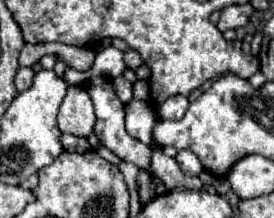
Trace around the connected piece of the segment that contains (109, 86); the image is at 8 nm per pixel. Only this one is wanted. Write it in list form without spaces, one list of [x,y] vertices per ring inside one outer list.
[[[93,77],[85,83],[85,89],[93,101],[93,107],[95,107],[95,115],[97,115],[97,123],[95,123],[95,135],[99,137],[101,145],[107,147],[109,151],[113,151],[119,159],[123,161],[129,161],[129,163],[135,163],[137,167],[143,167],[147,171],[149,169],[149,163],[151,163],[151,147],[143,145],[139,139],[131,137],[125,129],[125,107],[123,103],[119,101],[119,97],[115,95],[115,89],[113,89],[113,81],[111,79],[105,79],[105,77]]]

